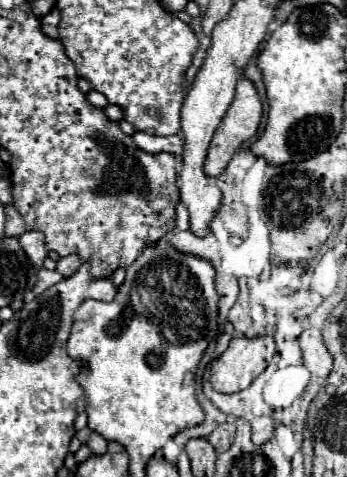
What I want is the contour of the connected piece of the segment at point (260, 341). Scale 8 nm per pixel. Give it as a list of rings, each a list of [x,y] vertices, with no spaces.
[[[234,336],[228,350],[212,364],[212,386],[228,394],[248,388],[266,370],[274,350],[272,336]]]

